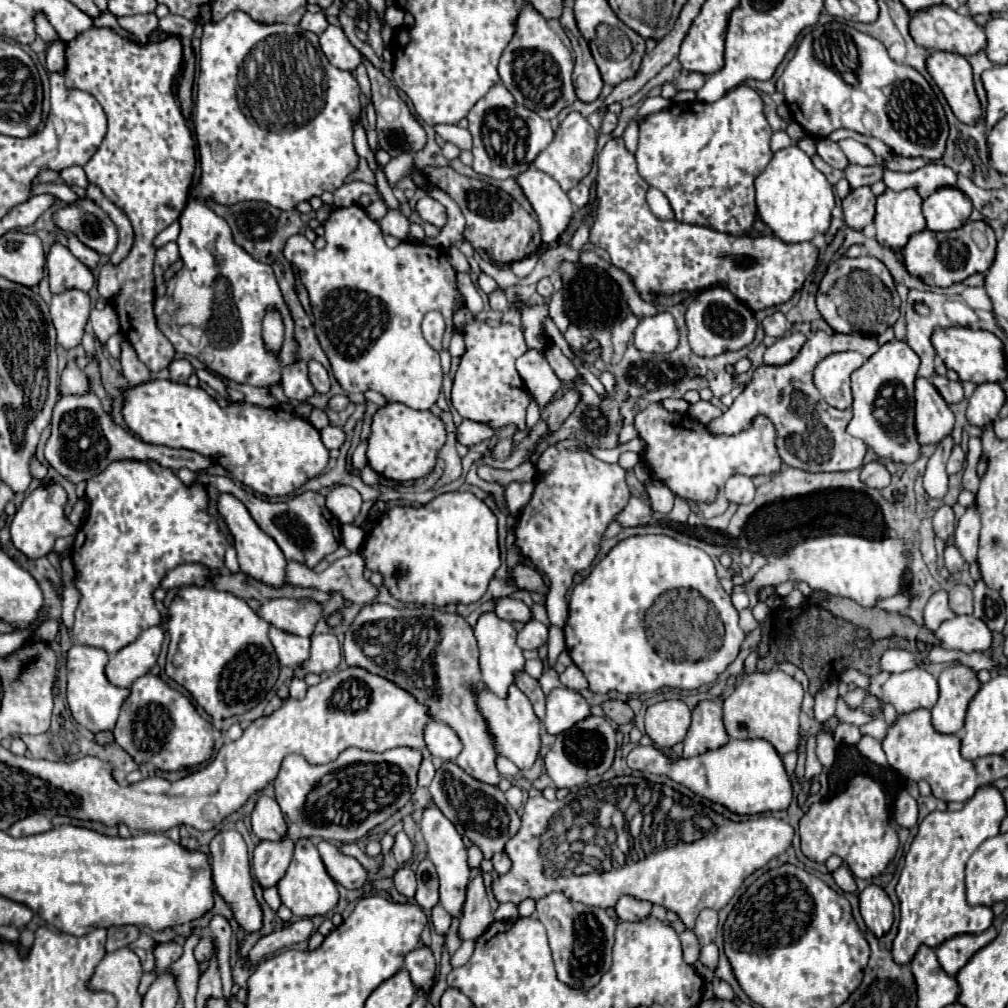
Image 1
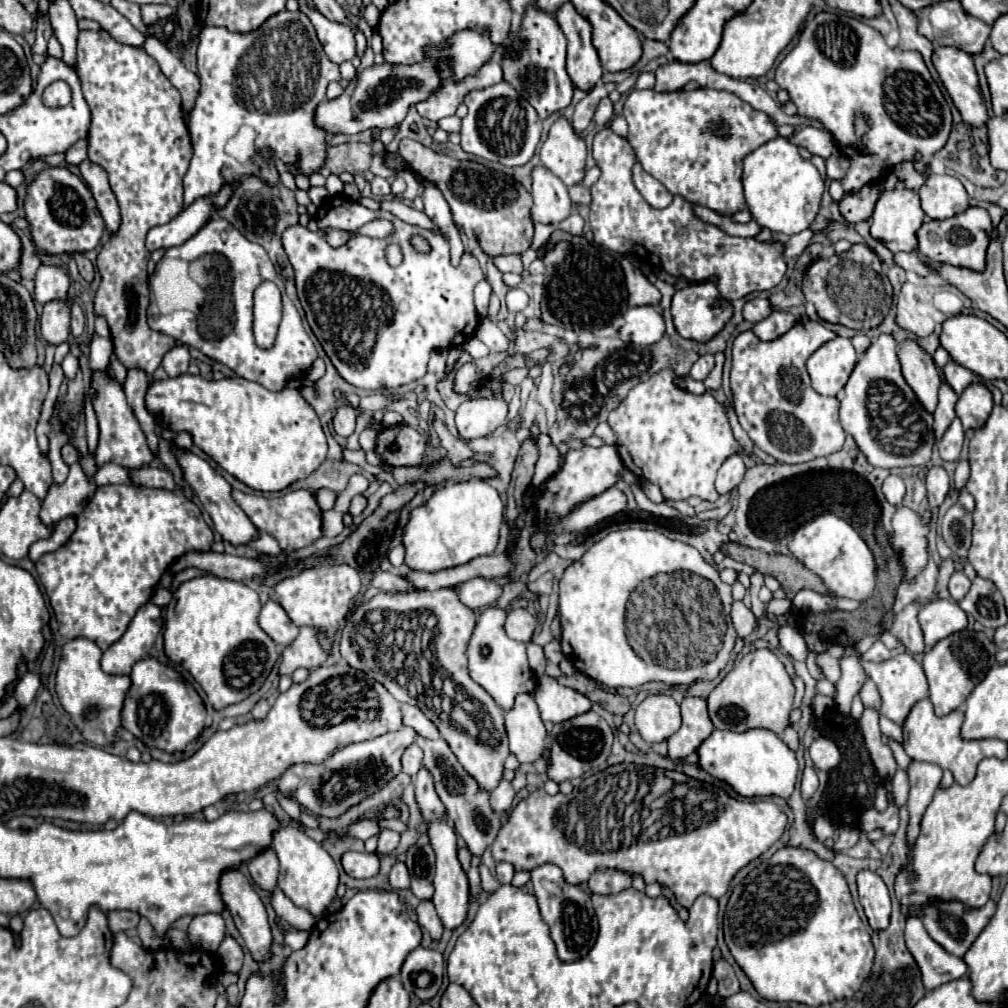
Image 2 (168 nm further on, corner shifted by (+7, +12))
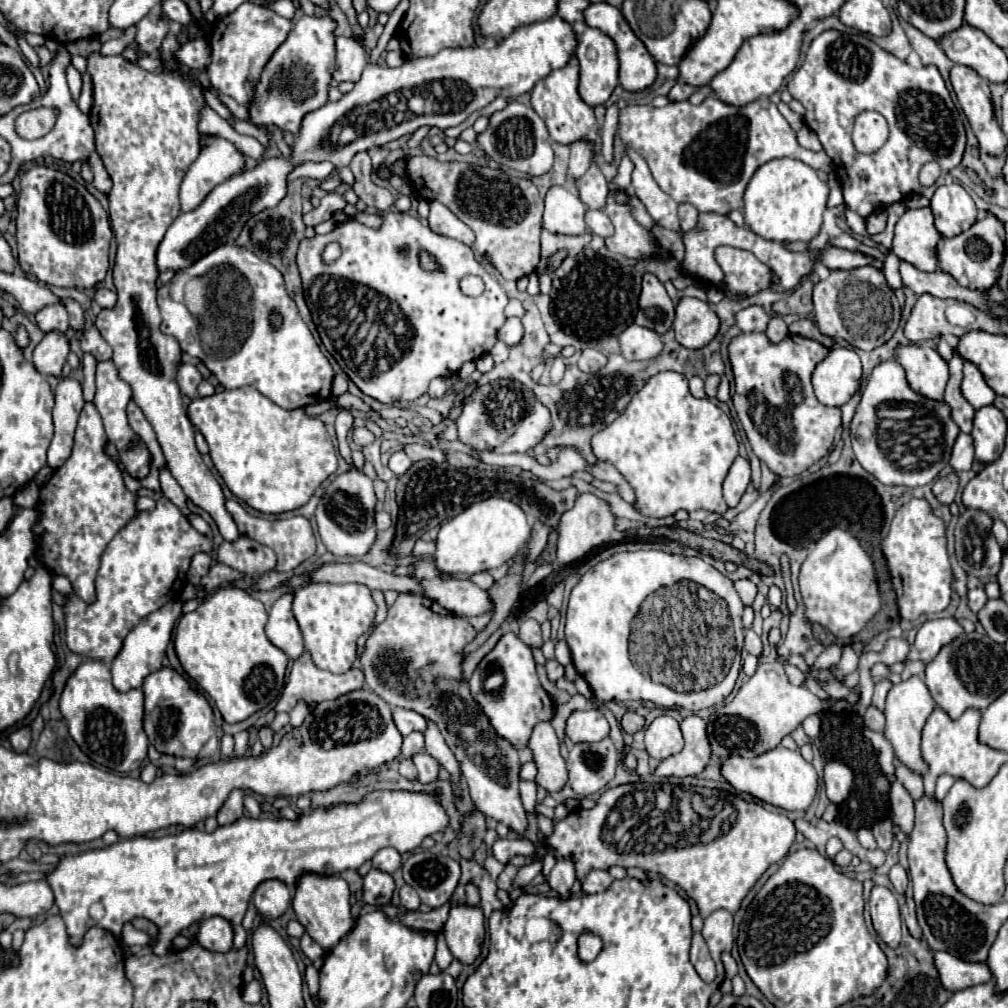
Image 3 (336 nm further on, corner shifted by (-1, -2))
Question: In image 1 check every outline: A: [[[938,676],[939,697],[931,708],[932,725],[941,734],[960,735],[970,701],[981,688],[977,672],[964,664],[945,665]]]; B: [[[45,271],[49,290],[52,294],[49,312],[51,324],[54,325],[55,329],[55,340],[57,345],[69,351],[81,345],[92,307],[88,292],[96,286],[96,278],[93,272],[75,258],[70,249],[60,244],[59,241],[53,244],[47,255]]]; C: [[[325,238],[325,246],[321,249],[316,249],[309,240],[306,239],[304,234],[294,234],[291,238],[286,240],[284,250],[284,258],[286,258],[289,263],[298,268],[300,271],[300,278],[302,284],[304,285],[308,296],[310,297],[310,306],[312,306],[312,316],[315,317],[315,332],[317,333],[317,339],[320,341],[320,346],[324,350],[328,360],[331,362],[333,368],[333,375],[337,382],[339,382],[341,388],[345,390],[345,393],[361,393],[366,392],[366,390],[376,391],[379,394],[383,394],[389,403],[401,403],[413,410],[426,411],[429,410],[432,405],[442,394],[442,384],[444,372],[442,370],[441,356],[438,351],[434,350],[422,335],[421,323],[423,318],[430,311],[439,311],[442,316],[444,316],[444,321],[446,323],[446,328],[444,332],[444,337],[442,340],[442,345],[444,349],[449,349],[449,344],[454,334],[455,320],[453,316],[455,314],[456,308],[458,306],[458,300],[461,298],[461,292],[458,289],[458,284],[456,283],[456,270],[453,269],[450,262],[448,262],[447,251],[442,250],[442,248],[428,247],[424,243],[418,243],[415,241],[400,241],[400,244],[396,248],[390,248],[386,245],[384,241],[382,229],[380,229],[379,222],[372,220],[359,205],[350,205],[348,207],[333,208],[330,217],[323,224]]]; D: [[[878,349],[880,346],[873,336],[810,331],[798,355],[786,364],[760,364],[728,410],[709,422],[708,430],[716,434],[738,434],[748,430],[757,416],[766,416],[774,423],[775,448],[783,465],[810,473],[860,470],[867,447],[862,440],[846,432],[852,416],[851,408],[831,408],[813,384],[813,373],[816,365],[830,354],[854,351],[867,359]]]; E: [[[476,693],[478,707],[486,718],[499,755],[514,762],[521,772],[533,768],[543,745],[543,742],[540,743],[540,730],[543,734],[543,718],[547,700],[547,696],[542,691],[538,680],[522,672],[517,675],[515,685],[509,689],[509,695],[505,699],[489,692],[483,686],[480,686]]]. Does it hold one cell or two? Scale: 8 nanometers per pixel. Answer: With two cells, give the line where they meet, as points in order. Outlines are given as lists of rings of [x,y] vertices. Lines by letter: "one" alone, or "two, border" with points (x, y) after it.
A: one
B: two, border (87, 293), (72, 288), (52, 295)
C: one
D: one
E: two, border (515, 684), (528, 698), (535, 715), (542, 721)

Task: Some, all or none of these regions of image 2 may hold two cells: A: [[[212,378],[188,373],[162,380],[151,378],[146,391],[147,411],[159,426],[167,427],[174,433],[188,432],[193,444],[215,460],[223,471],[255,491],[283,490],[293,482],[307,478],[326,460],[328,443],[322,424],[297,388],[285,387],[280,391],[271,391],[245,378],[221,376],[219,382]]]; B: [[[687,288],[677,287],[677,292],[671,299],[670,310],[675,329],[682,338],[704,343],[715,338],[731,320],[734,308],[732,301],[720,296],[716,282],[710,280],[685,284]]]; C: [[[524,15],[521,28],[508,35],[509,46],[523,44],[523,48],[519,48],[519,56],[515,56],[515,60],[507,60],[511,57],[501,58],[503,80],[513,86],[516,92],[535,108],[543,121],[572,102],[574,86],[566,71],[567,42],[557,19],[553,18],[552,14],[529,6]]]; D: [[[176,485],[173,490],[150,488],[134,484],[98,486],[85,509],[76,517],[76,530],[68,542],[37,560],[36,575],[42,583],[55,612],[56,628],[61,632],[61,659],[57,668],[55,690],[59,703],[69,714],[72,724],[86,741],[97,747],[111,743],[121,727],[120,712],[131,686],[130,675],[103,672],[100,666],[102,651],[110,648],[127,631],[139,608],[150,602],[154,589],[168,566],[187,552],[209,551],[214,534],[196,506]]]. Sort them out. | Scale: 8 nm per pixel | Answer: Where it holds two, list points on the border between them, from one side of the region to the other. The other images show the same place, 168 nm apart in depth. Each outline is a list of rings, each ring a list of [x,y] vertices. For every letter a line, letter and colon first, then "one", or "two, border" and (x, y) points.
A: one
B: one
C: one
D: two, border (63, 640), (74, 637), (86, 637), (92, 639), (101, 651)

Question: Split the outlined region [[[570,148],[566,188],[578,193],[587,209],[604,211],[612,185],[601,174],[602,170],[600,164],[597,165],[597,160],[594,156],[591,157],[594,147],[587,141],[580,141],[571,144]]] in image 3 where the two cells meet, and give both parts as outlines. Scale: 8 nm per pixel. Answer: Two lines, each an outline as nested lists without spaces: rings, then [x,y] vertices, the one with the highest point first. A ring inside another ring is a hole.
[[[580,141],[571,144],[570,148],[571,155],[568,161],[566,188],[577,193],[576,181],[586,174],[587,169],[592,164],[594,156],[591,157],[591,150],[594,150],[594,147],[587,141]]]
[[[593,159],[585,175],[576,181],[576,190],[581,201],[590,210],[602,210],[606,208],[606,201],[611,193],[612,185],[601,174],[600,164]]]

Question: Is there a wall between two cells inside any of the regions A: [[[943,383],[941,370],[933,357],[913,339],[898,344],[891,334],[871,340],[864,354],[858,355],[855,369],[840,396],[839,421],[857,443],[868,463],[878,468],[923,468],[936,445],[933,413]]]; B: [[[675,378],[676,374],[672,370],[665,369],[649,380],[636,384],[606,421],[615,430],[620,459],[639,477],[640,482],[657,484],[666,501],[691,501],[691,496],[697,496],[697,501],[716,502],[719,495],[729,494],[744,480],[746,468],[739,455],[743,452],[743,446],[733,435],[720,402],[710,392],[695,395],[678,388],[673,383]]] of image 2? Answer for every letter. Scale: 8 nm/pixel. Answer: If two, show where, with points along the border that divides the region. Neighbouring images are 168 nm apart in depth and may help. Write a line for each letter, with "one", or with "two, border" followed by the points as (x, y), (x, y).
A: two, border (899, 344), (897, 353), (904, 380), (918, 402), (931, 415)
B: two, border (738, 454), (733, 453), (717, 470), (714, 485), (719, 494)

